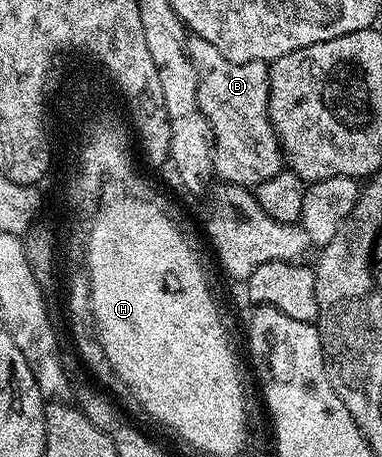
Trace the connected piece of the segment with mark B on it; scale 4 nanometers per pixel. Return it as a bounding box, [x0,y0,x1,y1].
[188,36,285,188]

